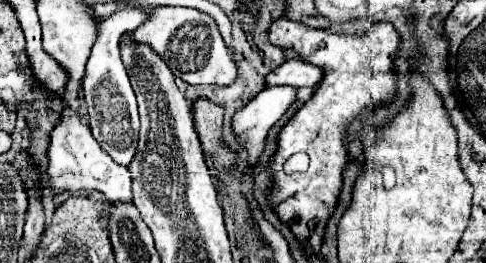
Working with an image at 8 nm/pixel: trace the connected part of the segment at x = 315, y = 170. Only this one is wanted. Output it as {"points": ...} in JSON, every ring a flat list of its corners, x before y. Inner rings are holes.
{"points":[[281,17,269,29,269,41,273,45,295,49,299,57,315,65,323,65,325,75,313,97,291,117,291,121,279,133,277,153,271,161,271,171,275,177,269,201,277,215,289,223,297,239,307,239,311,247,321,245,321,221,327,221,331,209,335,209,343,171,349,161,345,133,351,123,367,107,387,107,395,101,397,93,397,71,395,57,401,43,399,31,391,23,375,23,367,33,331,33,329,29,305,29,299,21],[293,153,307,153,311,163,305,173,287,175,283,171,285,161]]}

